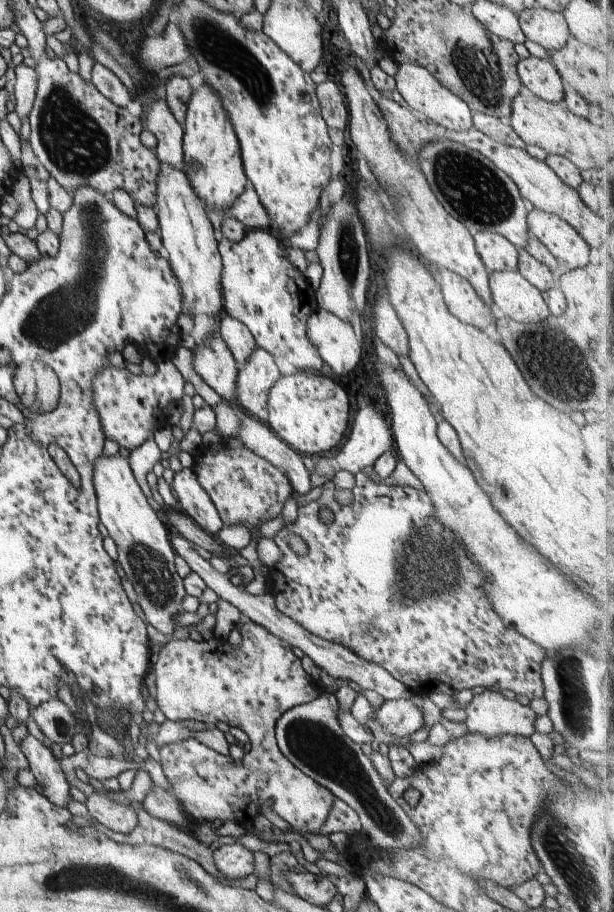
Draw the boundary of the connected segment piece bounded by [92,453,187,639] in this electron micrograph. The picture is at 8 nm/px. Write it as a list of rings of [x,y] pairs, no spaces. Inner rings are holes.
[[[118,453],[116,456],[110,456],[110,458],[102,455],[98,458],[98,462],[94,464],[92,483],[94,484],[96,494],[99,522],[106,527],[110,538],[118,547],[117,561],[124,569],[128,581],[130,581],[138,596],[138,603],[146,617],[145,622],[152,624],[156,630],[165,634],[169,639],[176,628],[174,625],[175,616],[185,612],[182,608],[182,601],[187,593],[183,579],[176,572],[175,561],[178,555],[172,549],[172,544],[168,540],[167,526],[164,526],[160,521],[161,518],[158,518],[159,516],[156,514],[156,509],[151,499],[142,493],[128,462],[128,459]]]

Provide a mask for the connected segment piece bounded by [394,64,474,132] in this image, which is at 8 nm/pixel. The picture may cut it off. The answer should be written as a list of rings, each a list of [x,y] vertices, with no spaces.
[[[403,64],[395,74],[396,88],[410,106],[411,110],[418,110],[432,123],[439,124],[451,131],[464,132],[474,127],[473,111],[459,96],[440,84],[434,75],[417,64]]]

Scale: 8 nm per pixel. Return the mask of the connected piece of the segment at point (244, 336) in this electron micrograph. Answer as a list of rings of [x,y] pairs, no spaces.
[[[228,315],[222,318],[219,327],[220,338],[228,346],[228,352],[232,354],[239,371],[246,364],[246,360],[250,360],[250,354],[257,347],[254,336],[246,326],[238,322],[236,318],[232,319]]]

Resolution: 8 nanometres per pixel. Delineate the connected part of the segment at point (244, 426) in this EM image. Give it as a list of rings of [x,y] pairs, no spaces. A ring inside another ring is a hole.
[[[234,405],[234,409],[240,418],[240,442],[246,449],[270,462],[275,468],[284,470],[295,496],[303,498],[312,487],[310,472],[304,466],[302,455],[283,442],[266,424],[246,416],[237,405]]]

